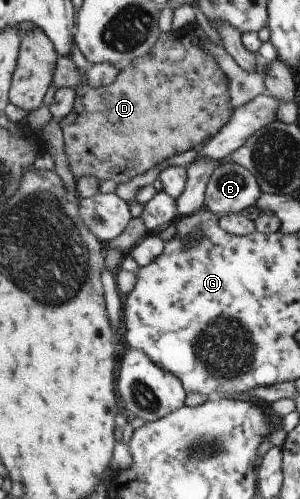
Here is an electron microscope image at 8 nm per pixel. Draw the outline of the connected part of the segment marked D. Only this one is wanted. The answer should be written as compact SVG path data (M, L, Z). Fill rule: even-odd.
M195 25L161 33L158 41L142 56L132 58L119 68L119 75L107 86L76 87L73 108L59 122L64 137L68 170L74 178L92 176L96 180L112 180L118 185L145 173L164 159L194 148L214 137L230 120L234 108L230 104L227 79L196 38Z

